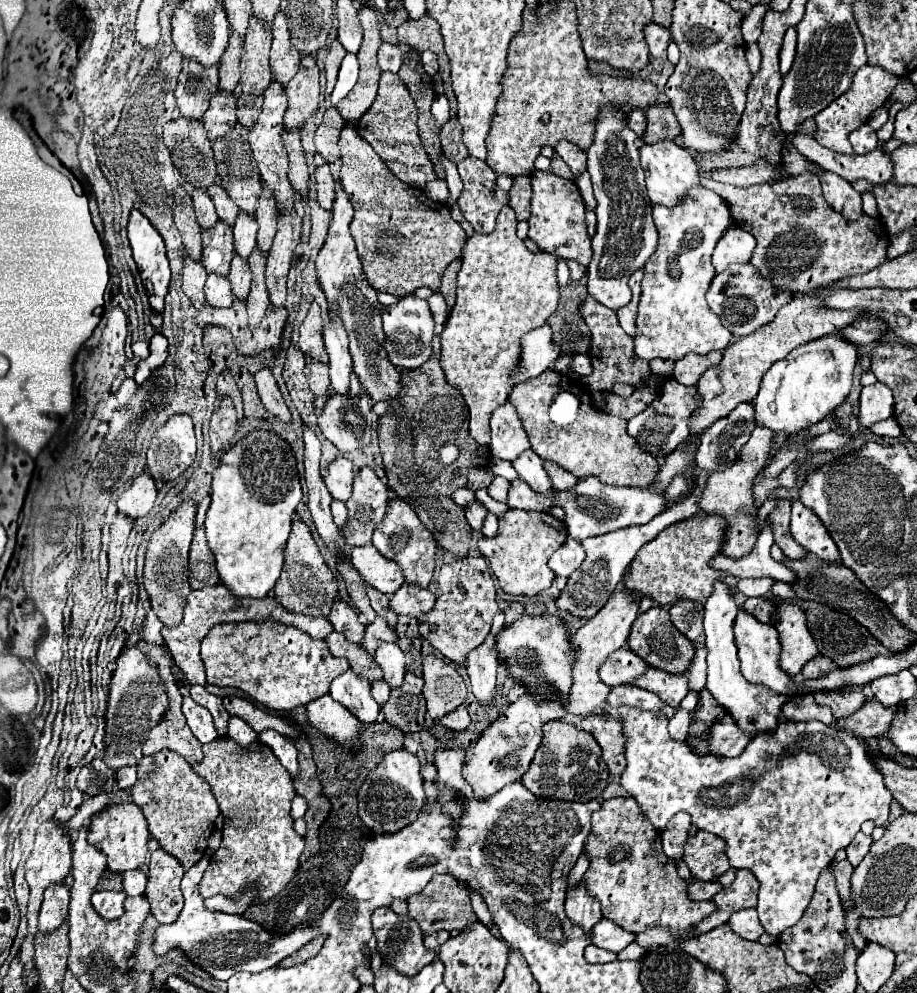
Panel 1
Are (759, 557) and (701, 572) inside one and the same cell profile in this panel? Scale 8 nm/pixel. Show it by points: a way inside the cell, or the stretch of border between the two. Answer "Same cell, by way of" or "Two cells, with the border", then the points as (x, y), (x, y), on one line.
Two cells, with the border (720, 554), (712, 558), (709, 561), (709, 565), (714, 570), (731, 574), (734, 578), (737, 578), (737, 581)

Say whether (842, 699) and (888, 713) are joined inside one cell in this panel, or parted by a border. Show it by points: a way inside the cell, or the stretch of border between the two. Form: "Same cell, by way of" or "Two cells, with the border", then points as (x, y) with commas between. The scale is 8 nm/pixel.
Two cells, with the border (835, 721), (850, 717), (850, 714), (861, 710), (868, 699)

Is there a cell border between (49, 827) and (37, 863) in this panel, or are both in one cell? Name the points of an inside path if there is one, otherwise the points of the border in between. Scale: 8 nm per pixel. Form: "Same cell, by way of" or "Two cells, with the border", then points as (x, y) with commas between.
Same cell, by way of (49, 846)

